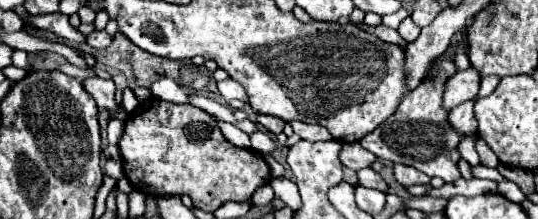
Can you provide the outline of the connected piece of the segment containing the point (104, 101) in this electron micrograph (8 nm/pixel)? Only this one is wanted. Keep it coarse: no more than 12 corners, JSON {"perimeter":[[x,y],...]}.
{"perimeter":[[101,77],[85,79],[83,87],[99,109],[115,109],[115,83]]}

